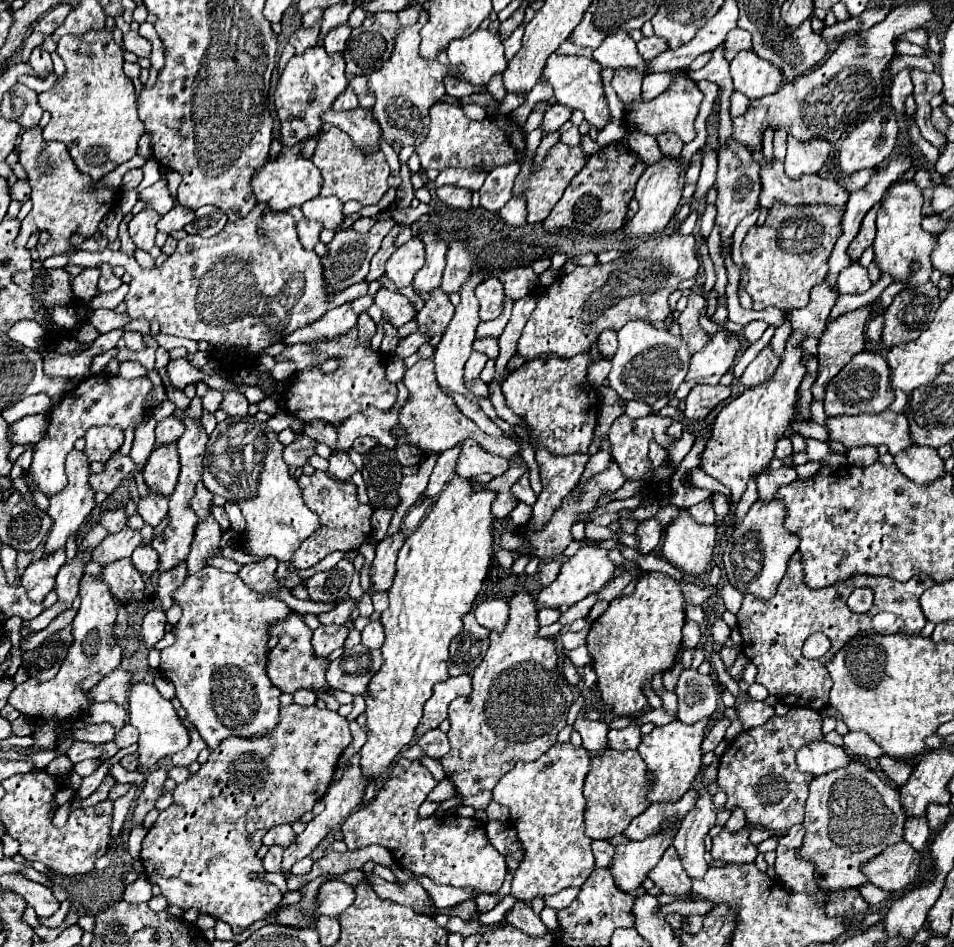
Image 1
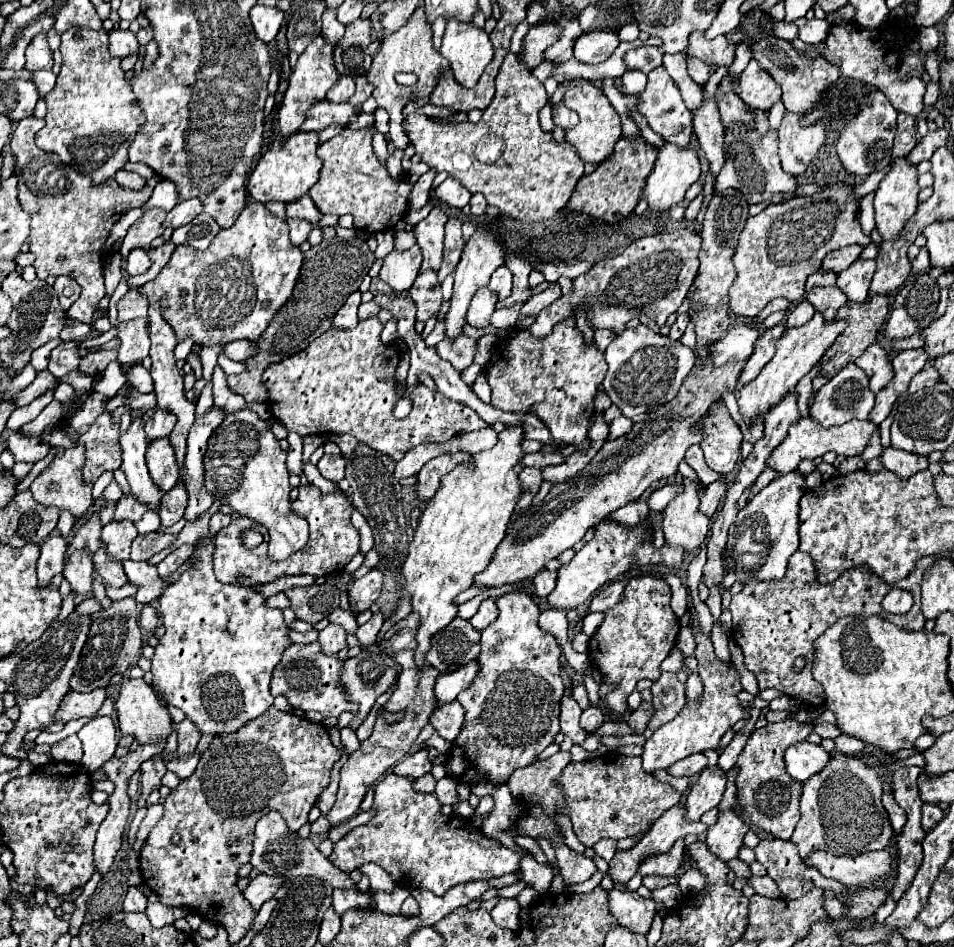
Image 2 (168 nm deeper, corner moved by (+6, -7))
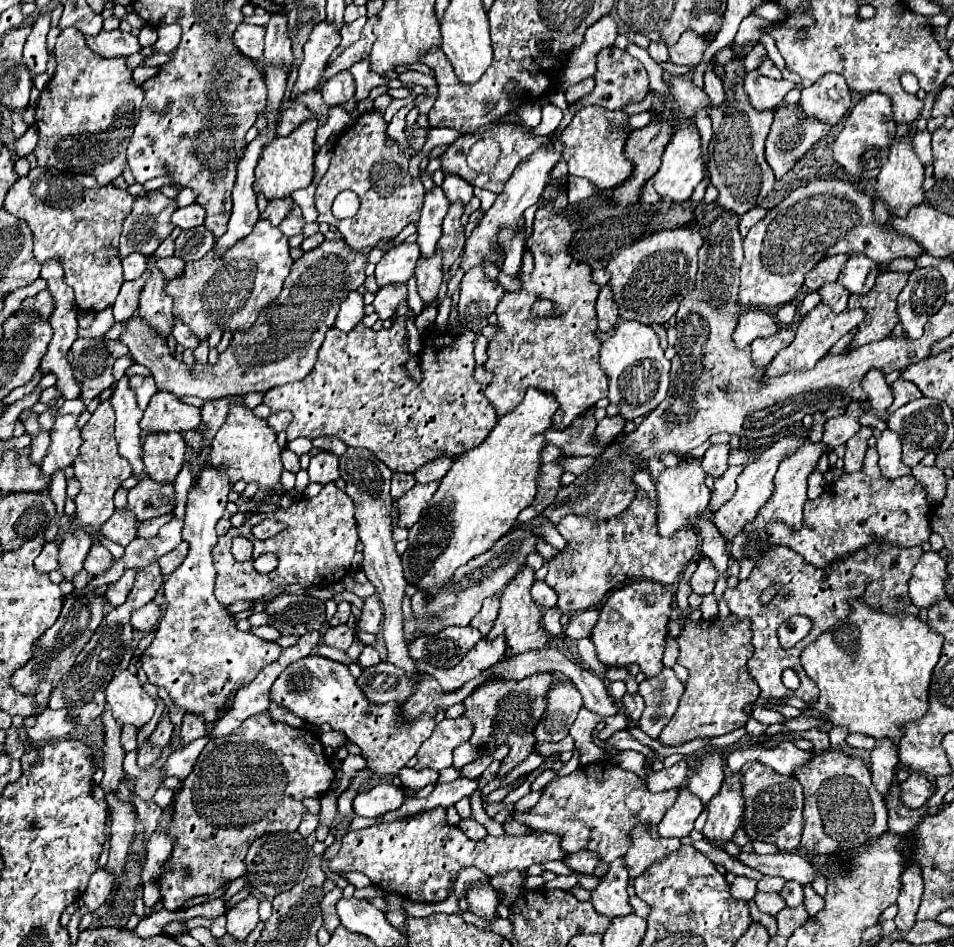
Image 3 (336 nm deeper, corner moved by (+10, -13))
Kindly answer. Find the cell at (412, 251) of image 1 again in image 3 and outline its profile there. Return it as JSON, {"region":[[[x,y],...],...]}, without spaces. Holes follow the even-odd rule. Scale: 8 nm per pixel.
{"region":[[[399,244],[391,248],[375,268],[375,278],[379,286],[387,284],[407,284],[413,276],[415,264],[419,260],[419,246],[417,244]]]}

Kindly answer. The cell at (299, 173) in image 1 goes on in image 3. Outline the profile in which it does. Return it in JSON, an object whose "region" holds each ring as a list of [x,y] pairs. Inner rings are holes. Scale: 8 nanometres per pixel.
{"region":[[[317,120],[301,124],[297,130],[293,130],[289,136],[277,136],[273,142],[269,142],[263,150],[263,156],[255,168],[255,184],[253,190],[257,194],[263,194],[267,200],[275,198],[289,198],[295,190],[307,188],[313,182],[315,176],[315,130]]]}

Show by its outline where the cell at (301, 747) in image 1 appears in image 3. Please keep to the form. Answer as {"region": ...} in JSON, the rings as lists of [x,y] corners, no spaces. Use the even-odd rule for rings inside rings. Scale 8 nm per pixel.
{"region":[[[267,710],[249,716],[231,734],[209,740],[199,754],[193,772],[183,780],[181,790],[177,790],[171,808],[171,822],[165,832],[175,844],[171,858],[163,864],[163,872],[157,878],[163,906],[167,910],[181,910],[187,900],[211,896],[225,880],[245,876],[245,854],[251,842],[269,832],[297,832],[307,814],[303,798],[321,798],[331,788],[333,778],[335,774],[325,758],[319,736],[309,728],[293,728],[285,722],[273,722]]]}

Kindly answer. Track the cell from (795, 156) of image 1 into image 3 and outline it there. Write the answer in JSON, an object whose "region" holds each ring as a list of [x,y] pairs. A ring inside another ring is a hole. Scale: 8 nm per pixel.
{"region":[[[781,104],[775,108],[775,120],[773,120],[773,126],[771,126],[771,132],[767,136],[767,142],[765,142],[765,158],[769,162],[769,166],[773,168],[775,172],[775,178],[781,178],[783,174],[787,174],[795,162],[819,140],[823,138],[827,132],[829,132],[829,124],[825,122],[819,122],[815,118],[809,118],[805,116],[799,106],[787,106],[787,104]]]}

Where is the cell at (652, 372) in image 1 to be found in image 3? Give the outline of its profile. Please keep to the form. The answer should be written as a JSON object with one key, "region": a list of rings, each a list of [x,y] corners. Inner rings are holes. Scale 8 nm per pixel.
{"region":[[[623,320],[615,326],[615,334],[601,344],[601,368],[609,378],[609,402],[619,408],[625,420],[635,420],[655,410],[667,396],[671,362],[665,358],[659,338],[651,326],[635,320]]]}

